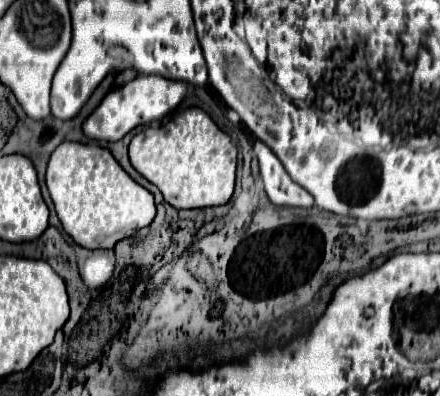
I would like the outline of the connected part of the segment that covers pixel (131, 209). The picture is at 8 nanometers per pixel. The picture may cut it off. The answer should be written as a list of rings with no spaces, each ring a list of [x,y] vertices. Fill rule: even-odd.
[[[62,142],[50,156],[46,186],[64,230],[90,250],[114,248],[118,240],[148,226],[156,216],[154,196],[130,178],[108,148]]]

